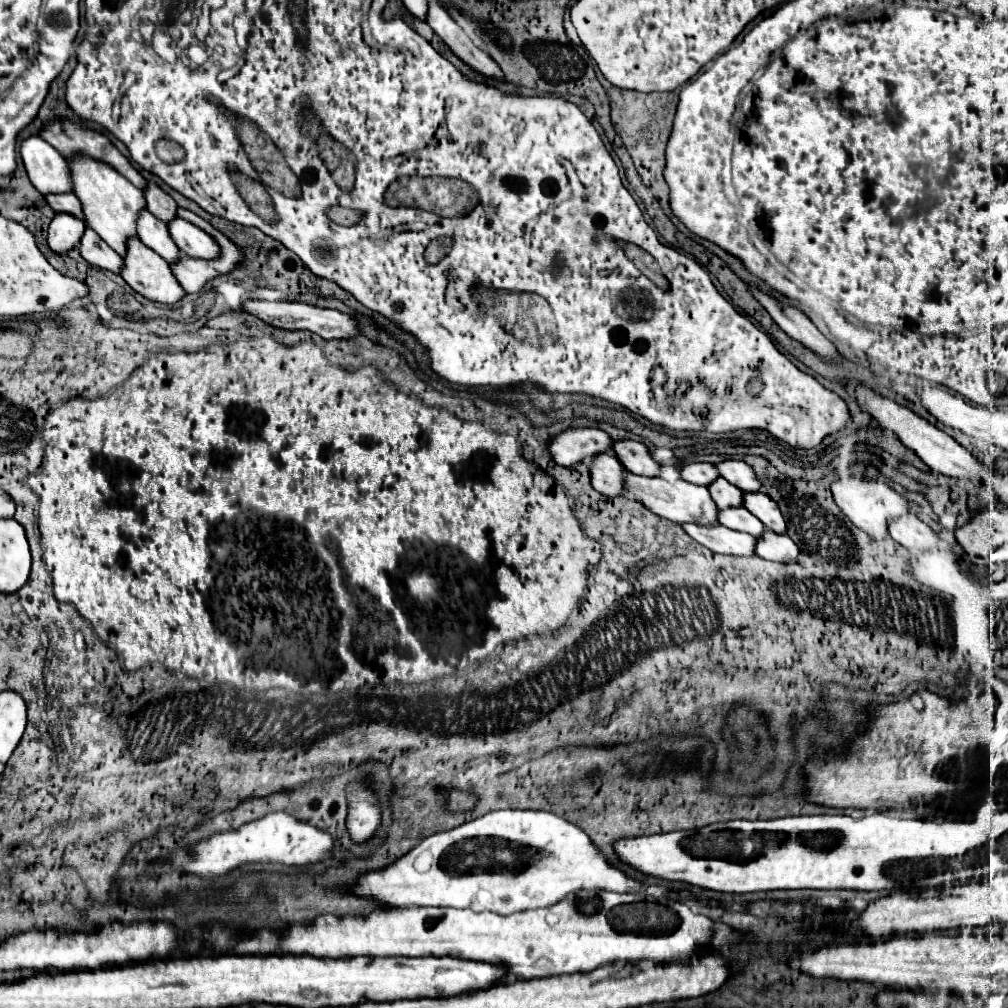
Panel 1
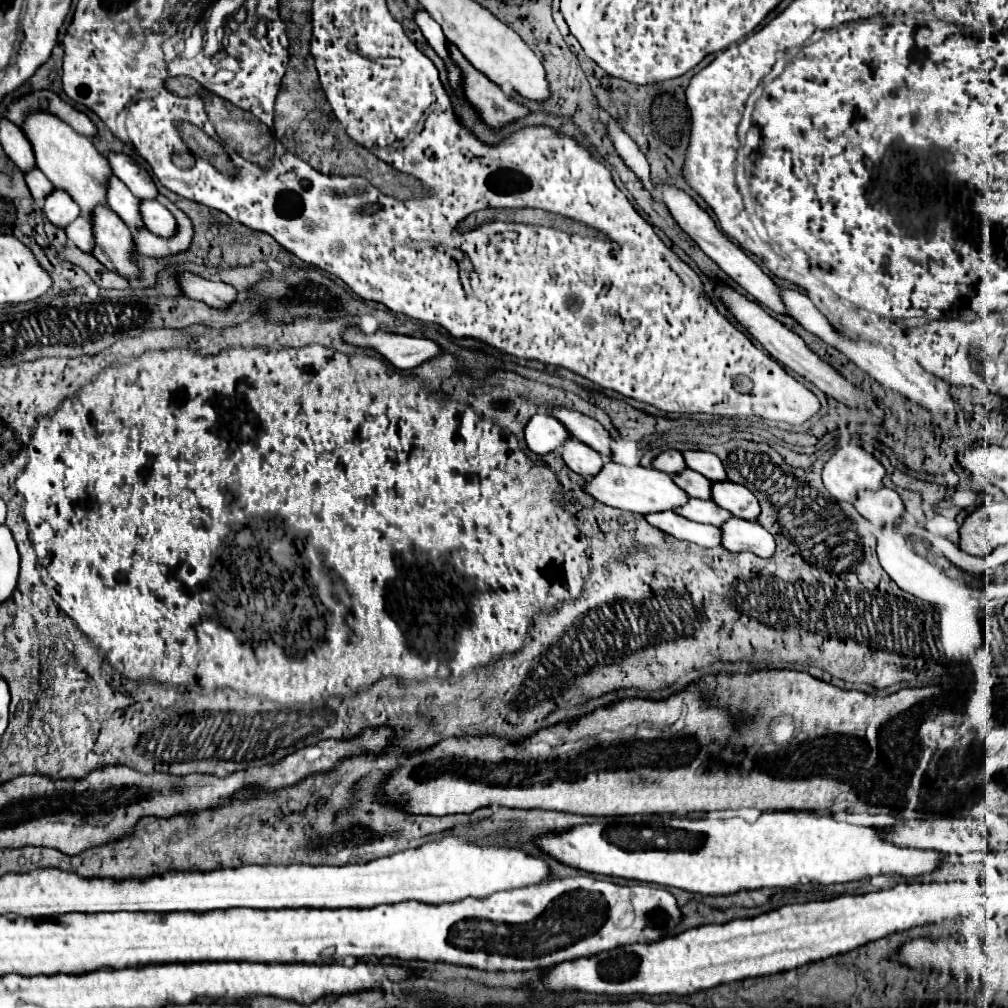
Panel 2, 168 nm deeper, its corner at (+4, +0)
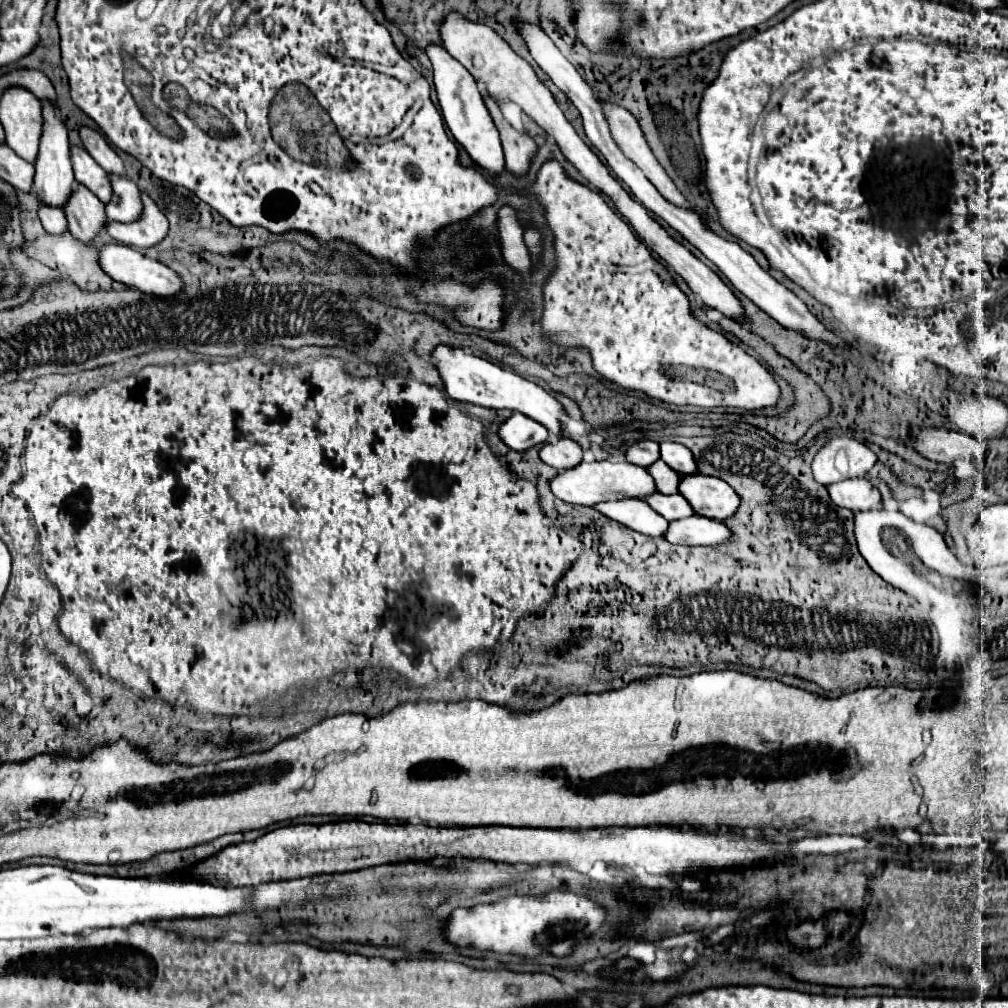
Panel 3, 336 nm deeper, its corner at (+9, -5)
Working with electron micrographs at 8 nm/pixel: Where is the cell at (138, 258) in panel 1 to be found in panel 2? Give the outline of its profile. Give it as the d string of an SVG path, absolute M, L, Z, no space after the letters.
M96 206L90 222L94 232L94 258L108 270L120 272L126 278L138 276L140 272L132 260L132 232L122 218L108 206Z

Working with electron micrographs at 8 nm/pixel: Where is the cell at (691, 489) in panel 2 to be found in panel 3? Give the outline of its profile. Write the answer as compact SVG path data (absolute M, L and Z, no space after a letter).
M659 459L651 467L647 467L647 471L655 479L655 485L657 485L659 493L665 493L665 495L679 493L679 479L681 479L681 475L677 471L671 471L671 467L667 467L667 463L663 463Z

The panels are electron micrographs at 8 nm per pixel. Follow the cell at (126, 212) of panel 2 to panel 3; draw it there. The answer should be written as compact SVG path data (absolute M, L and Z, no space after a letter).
M83 147L71 149L71 161L77 183L85 185L89 191L93 191L93 195L97 195L103 203L107 203L107 199L111 199L109 175L95 163L95 159Z

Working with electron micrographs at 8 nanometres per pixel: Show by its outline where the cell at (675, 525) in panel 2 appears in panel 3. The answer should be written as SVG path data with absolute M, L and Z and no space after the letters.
M639 499L607 501L607 503L595 505L595 509L617 523L631 527L633 531L639 531L651 537L665 537L669 527L669 523L657 511L653 511L645 501L639 501Z

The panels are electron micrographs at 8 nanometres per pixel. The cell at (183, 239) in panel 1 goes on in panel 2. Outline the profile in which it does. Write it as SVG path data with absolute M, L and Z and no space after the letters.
M140 200L140 214L144 226L164 238L176 228L176 220L158 200Z

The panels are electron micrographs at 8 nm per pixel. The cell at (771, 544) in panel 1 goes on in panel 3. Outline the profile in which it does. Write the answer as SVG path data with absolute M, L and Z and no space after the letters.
M695 515L669 523L665 537L669 543L677 545L721 545L731 541L733 531L721 521Z

